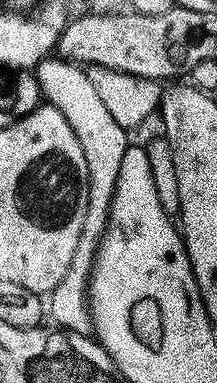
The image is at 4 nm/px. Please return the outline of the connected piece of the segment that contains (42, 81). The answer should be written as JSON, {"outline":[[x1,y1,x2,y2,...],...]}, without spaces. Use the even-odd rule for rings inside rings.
{"outline":[[49,57,35,69,35,80,41,96,51,108,54,108,68,120,69,126,76,132,84,147,84,155,88,162,89,199,87,218,84,219,83,234,80,235,79,246,76,247,75,258,68,269,60,287,51,294,50,315,60,329,89,336,93,332,93,317,90,314,89,285,94,273,98,248,102,244,103,235,109,225,112,199,115,195,116,183,119,182,120,170,124,156,130,148,129,132,114,119,103,100,101,100,87,72,59,57]]}

